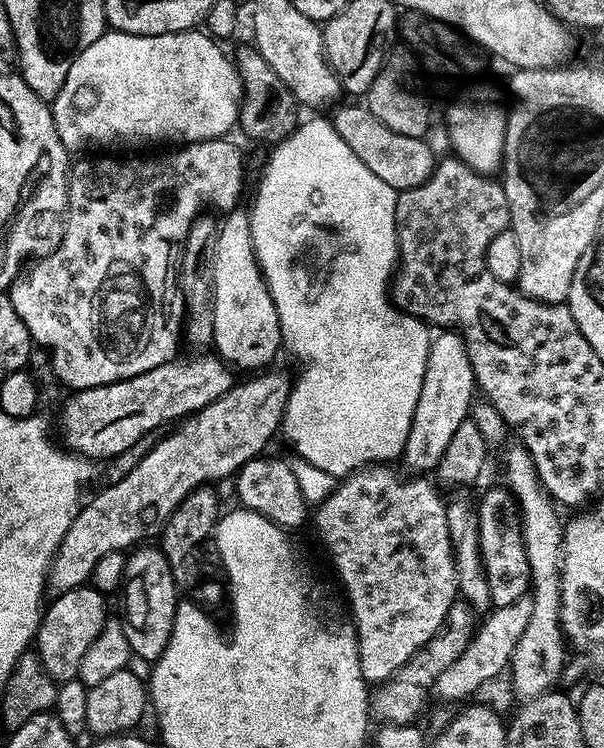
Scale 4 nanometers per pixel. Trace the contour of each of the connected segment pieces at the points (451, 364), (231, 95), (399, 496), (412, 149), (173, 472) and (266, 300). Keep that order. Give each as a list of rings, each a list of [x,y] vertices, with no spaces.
[[[455,330],[441,331],[439,336],[444,339],[444,344],[433,339],[436,368],[426,368],[422,378],[422,394],[418,394],[418,406],[414,410],[402,457],[403,467],[412,474],[428,474],[440,465],[442,454],[446,454],[446,446],[450,446],[450,438],[454,438],[454,430],[458,430],[458,426],[469,419],[474,403],[472,395],[478,392],[470,358],[467,356],[460,360],[460,344],[464,337]]]
[[[193,30],[190,32],[171,32],[170,34],[158,34],[157,36],[135,36],[125,32],[105,31],[98,42],[90,42],[82,54],[74,58],[70,66],[70,74],[66,74],[66,82],[62,90],[51,101],[50,107],[54,126],[58,130],[58,138],[62,138],[62,146],[69,153],[76,154],[79,148],[88,148],[91,144],[168,144],[164,146],[183,146],[185,144],[201,144],[204,140],[218,140],[229,135],[231,128],[237,127],[240,119],[240,102],[244,99],[242,82],[235,63],[220,48],[213,37],[207,31]]]
[[[387,463],[369,464],[366,468],[360,468],[353,472],[352,475],[343,477],[337,483],[333,493],[320,503],[314,512],[314,520],[316,516],[316,532],[320,535],[320,540],[324,543],[324,548],[328,551],[328,556],[332,559],[333,566],[336,567],[336,576],[340,579],[340,584],[344,587],[345,594],[348,595],[349,609],[347,608],[347,611],[350,613],[352,623],[356,626],[358,662],[360,663],[364,679],[368,682],[389,680],[391,676],[395,676],[400,671],[402,666],[406,666],[415,652],[420,648],[425,648],[440,632],[440,627],[444,625],[444,619],[450,610],[450,606],[458,598],[456,559],[452,556],[452,543],[450,542],[450,530],[448,529],[448,509],[445,497],[440,497],[441,489],[431,479],[429,479],[430,481],[428,481],[428,478],[408,478],[412,480],[404,480],[405,473],[403,471],[400,472],[395,472],[392,466]]]
[[[341,103],[330,116],[334,130],[338,130],[338,138],[342,138],[342,142],[346,142],[346,146],[350,146],[354,154],[358,154],[358,159],[377,178],[382,178],[382,182],[386,182],[386,186],[396,189],[397,193],[402,193],[414,186],[422,186],[422,182],[432,177],[438,156],[432,153],[427,139],[410,134],[398,134],[398,130],[390,130],[390,126],[374,118],[374,114],[366,106],[355,108],[352,104],[343,104]]]
[[[275,368],[251,375],[254,376],[242,383],[233,385],[222,398],[210,402],[200,412],[194,412],[187,417],[168,437],[157,439],[155,446],[146,453],[142,462],[122,478],[122,482],[108,484],[93,498],[85,503],[79,514],[74,518],[70,530],[62,538],[60,548],[52,559],[52,566],[48,572],[49,589],[59,594],[69,592],[75,588],[83,588],[91,581],[94,566],[98,560],[111,552],[124,552],[139,545],[147,536],[161,531],[164,523],[178,510],[181,502],[195,490],[205,486],[215,485],[215,480],[224,480],[239,472],[246,462],[261,455],[272,436],[283,425],[284,411],[288,406],[289,394],[292,393],[292,376]]]
[[[233,210],[220,220],[218,242],[212,255],[214,270],[214,334],[215,355],[233,369],[264,370],[272,363],[276,351],[281,351],[278,310],[260,269],[254,250],[250,215]]]

